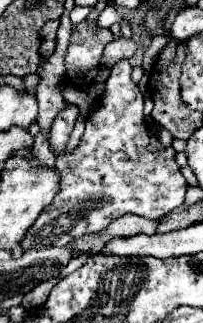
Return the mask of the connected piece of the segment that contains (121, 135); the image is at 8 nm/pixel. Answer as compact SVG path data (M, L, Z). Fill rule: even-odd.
M127 60L117 62L105 82L105 92L101 104L85 122L85 132L73 152L55 158L55 170L59 174L59 192L55 200L39 214L35 224L27 230L21 246L23 252L31 248L51 248L51 246L71 246L77 238L85 234L97 234L105 230L113 220L123 214L137 214L145 218L161 218L173 208L185 202L187 180L175 164L175 150L163 148L159 140L147 130L143 118L143 92L131 80L131 64Z

